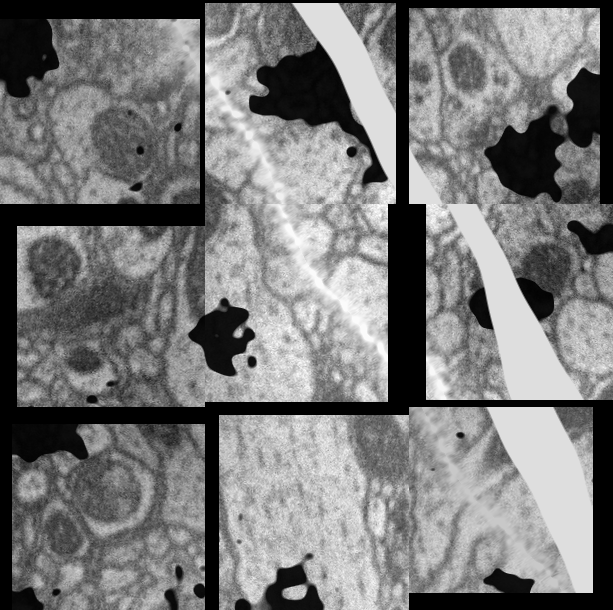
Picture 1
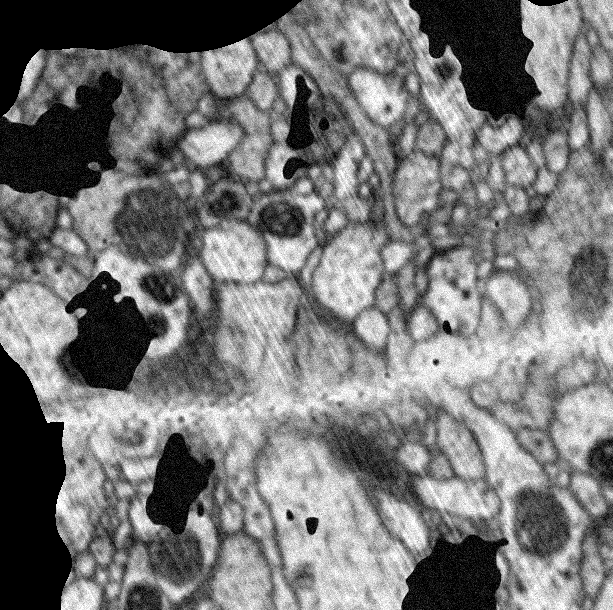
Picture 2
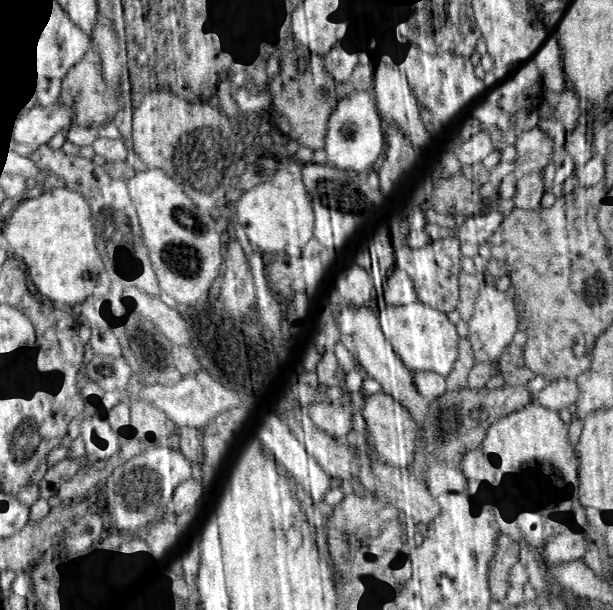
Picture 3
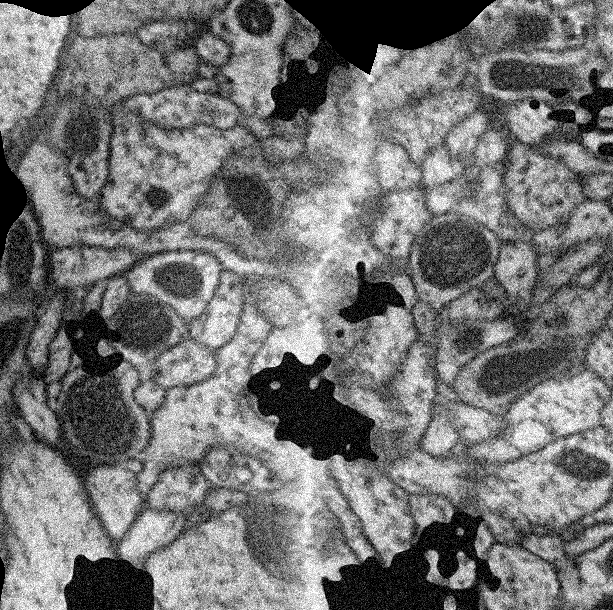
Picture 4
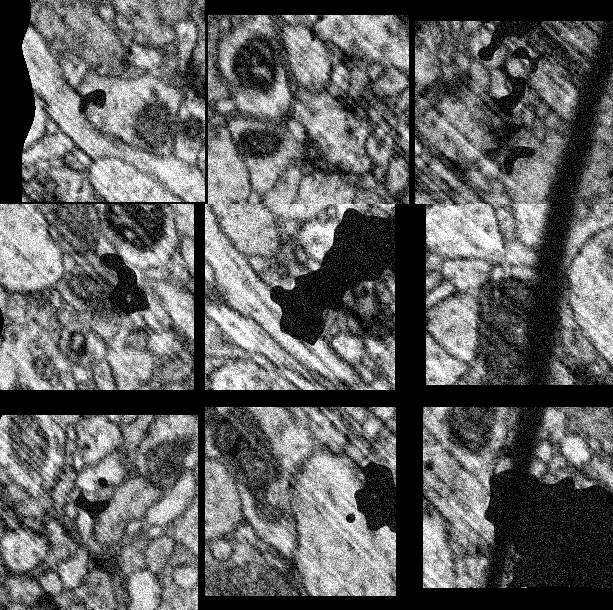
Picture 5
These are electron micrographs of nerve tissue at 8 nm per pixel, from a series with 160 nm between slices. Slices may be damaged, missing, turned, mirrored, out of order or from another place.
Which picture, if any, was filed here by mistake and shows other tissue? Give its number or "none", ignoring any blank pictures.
4

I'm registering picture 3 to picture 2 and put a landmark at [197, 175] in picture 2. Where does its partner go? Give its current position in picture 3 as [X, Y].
[259, 129]

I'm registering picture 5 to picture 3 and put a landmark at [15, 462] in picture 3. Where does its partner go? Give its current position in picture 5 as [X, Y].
[32, 485]

